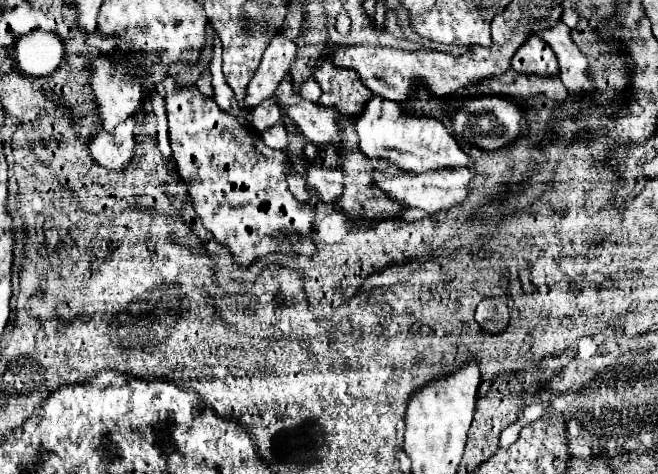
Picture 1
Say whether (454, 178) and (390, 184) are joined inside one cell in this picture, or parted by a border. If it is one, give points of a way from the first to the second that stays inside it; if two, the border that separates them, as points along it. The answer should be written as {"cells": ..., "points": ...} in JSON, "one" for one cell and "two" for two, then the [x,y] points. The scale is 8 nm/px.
{"cells":"one","points":[[435,179]]}

